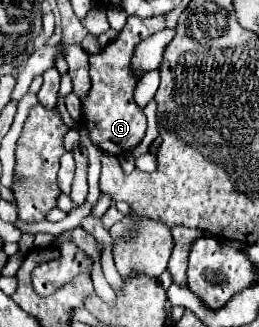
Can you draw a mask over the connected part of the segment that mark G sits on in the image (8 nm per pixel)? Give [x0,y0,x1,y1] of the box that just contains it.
[82,16,164,156]

